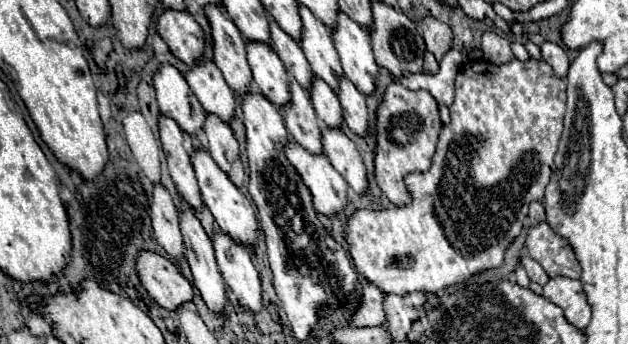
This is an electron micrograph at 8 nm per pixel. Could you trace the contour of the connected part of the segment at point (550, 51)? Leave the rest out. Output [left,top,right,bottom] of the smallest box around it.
[542,41,570,77]

